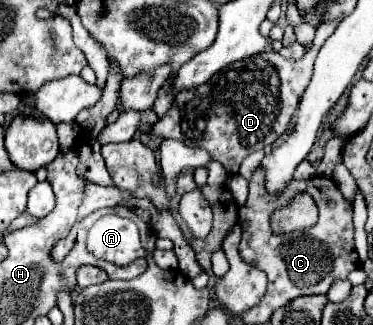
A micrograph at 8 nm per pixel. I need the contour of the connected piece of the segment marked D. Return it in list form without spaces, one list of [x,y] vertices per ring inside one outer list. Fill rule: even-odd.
[[[340,20],[322,22],[316,28],[314,44],[302,60],[284,60],[274,50],[262,52],[222,68],[206,84],[182,90],[166,116],[162,116],[150,132],[158,138],[182,140],[184,144],[204,148],[228,170],[228,174],[238,174],[238,168],[248,154],[274,144],[288,130],[292,112],[312,78],[316,54],[336,30],[338,22]]]

